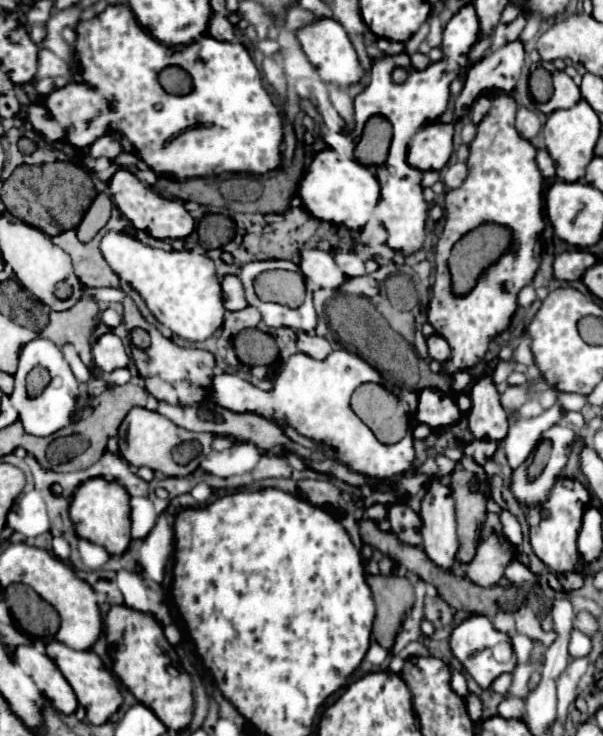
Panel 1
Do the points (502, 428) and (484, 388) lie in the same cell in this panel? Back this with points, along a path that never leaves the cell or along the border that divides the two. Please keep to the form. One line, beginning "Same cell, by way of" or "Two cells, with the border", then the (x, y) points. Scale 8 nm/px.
Same cell, by way of (495, 408)

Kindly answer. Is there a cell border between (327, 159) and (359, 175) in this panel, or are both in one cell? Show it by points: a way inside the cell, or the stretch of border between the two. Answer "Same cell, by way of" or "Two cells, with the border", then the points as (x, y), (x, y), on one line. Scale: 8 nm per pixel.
Same cell, by way of (340, 167), (354, 173)

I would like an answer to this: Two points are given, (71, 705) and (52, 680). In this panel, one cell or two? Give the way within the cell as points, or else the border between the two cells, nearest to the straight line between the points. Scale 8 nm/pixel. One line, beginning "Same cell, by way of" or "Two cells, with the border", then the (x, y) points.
Same cell, by way of (58, 695)

